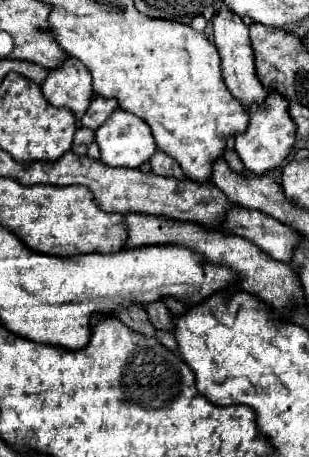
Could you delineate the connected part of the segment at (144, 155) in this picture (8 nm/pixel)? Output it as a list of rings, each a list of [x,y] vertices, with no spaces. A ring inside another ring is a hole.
[[[118,110],[96,130],[100,160],[108,166],[140,168],[156,152],[152,132],[138,116]]]

